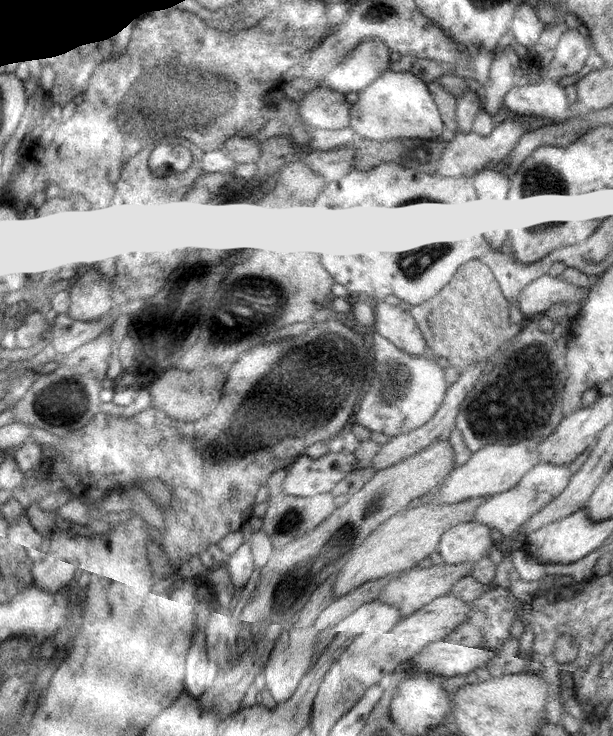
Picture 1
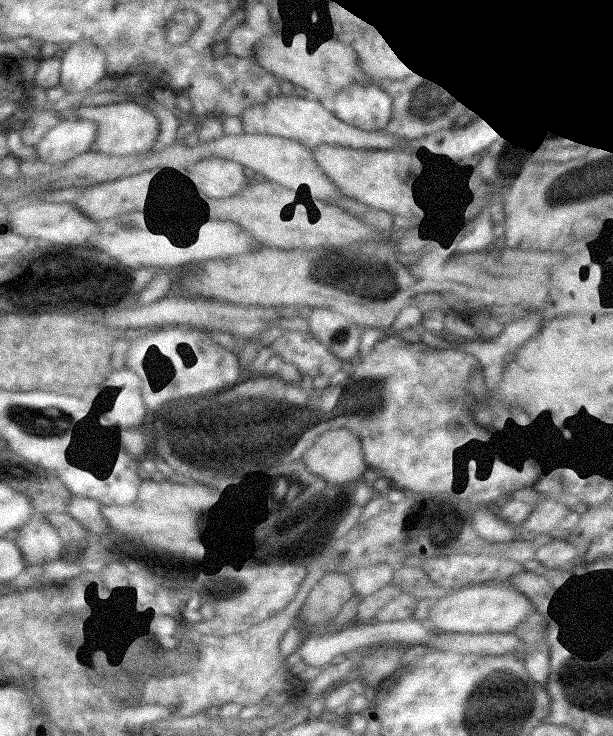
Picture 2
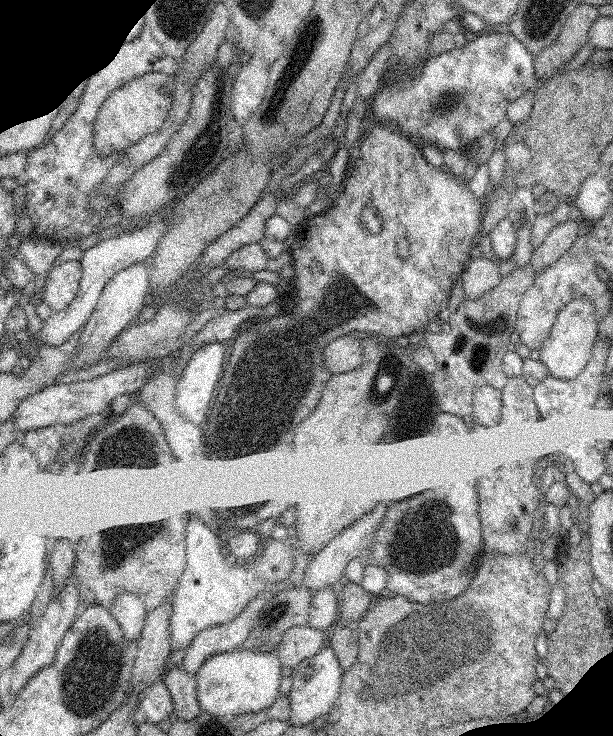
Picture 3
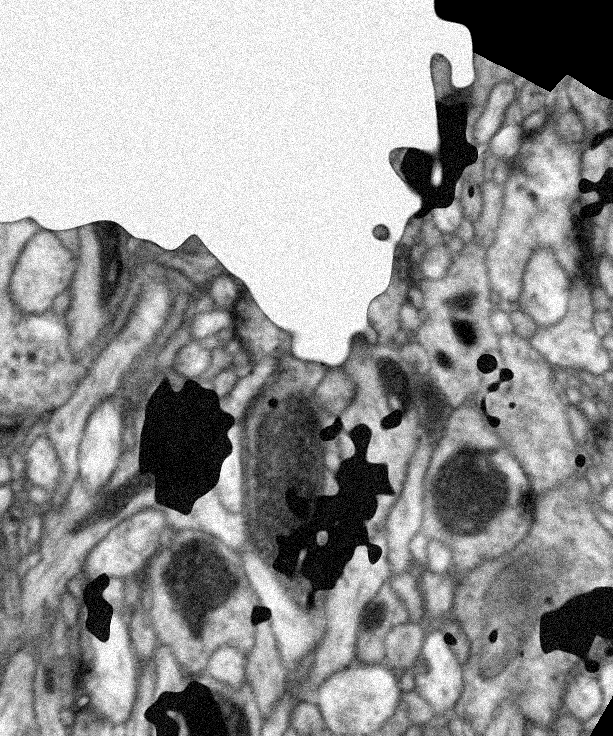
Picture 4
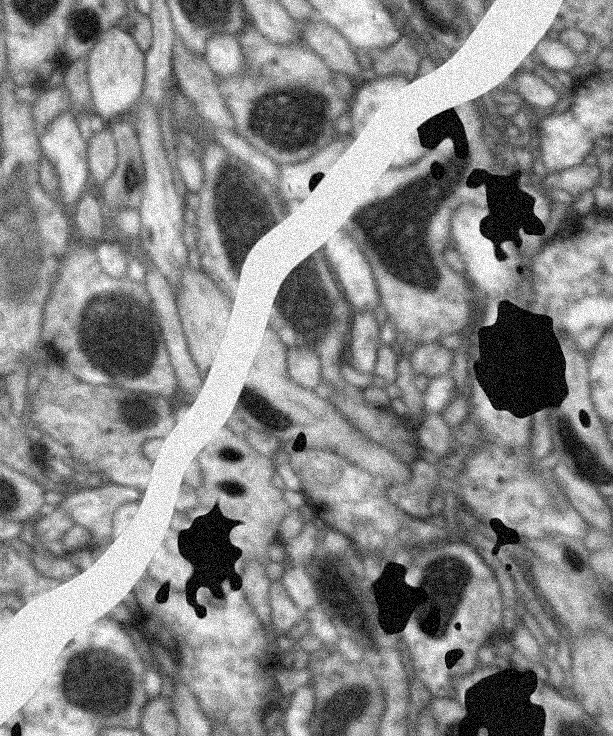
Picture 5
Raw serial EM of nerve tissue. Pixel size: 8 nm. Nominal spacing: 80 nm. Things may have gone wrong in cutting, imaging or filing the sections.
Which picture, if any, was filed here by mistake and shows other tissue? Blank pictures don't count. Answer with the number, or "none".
none

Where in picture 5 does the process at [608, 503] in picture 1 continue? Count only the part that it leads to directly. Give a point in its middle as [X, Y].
[538, 93]

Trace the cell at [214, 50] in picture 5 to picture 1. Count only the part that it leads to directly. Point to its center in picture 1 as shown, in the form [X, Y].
[491, 189]

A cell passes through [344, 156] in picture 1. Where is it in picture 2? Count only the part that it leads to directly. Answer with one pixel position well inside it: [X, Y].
[86, 512]

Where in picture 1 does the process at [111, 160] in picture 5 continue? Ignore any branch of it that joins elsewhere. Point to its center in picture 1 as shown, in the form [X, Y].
[326, 108]

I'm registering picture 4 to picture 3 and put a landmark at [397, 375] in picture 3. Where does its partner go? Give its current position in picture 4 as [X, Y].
[402, 385]

